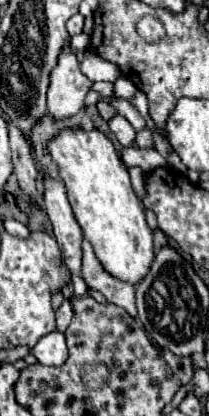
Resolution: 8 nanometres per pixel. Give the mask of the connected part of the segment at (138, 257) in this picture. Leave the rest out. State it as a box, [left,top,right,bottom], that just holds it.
[48,130,154,284]

